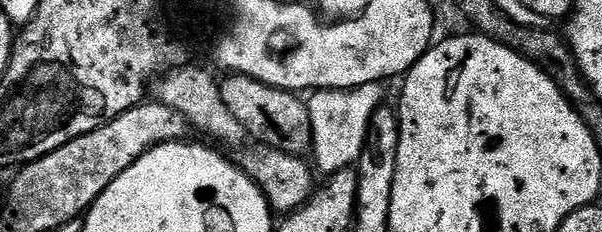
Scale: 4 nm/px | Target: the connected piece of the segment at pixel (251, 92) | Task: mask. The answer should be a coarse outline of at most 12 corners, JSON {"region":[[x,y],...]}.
{"region":[[251,76],[221,81],[247,137],[293,156],[311,151],[301,95]]}

